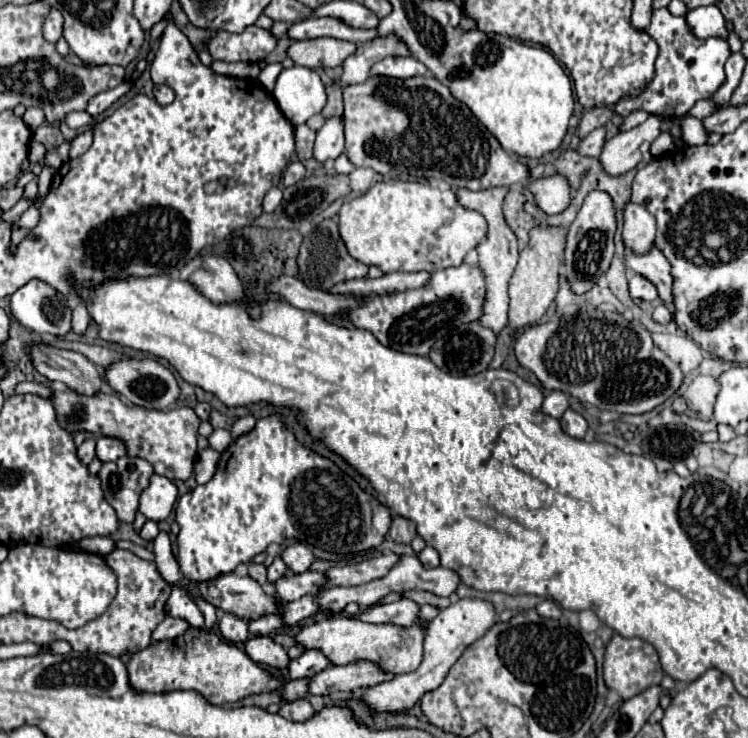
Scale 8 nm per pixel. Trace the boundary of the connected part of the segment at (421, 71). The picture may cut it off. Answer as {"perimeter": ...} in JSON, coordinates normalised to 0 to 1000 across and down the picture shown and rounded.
{"perimeter":[[[519,76],[503,84],[495,98],[508,103],[521,103],[521,106],[551,106],[551,103],[572,100],[572,92],[551,76]]]}

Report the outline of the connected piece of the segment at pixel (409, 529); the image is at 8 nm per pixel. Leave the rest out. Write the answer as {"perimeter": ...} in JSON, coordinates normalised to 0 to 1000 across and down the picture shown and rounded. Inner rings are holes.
{"perimeter":[[[527,699],[524,705],[524,713],[521,713],[521,721],[519,721],[519,729],[524,729],[527,734],[551,734],[551,729],[556,726],[556,710],[545,702],[537,702],[537,699]]]}

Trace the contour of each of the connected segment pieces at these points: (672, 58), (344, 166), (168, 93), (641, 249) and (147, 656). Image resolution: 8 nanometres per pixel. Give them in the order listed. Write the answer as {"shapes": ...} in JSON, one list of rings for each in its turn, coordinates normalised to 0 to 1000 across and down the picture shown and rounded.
{"shapes":[[[[893,11],[872,16],[872,30],[864,43],[880,57],[882,73],[877,81],[877,103],[853,133],[832,133],[818,149],[829,157],[840,157],[848,149],[880,154],[890,160],[906,160],[917,154],[933,136],[952,133],[955,125],[968,114],[968,84],[979,73],[971,54],[944,51],[933,54],[917,35],[914,22],[898,22]]],[[[455,209],[449,217],[447,217],[447,230],[452,236],[468,236],[473,230],[473,222],[465,217],[463,209]]],[[[206,117],[206,133],[209,133],[211,141],[222,144],[233,136],[233,125],[225,117]]],[[[840,274],[834,282],[834,331],[848,344],[864,344],[869,336],[874,336],[874,320],[877,320],[877,298],[864,282]]],[[[251,851],[235,867],[217,867],[209,875],[184,881],[168,900],[174,911],[174,927],[184,938],[230,938],[230,935],[262,935],[278,951],[299,957],[318,951],[334,940],[350,940],[369,935],[380,927],[380,916],[369,908],[361,911],[329,889],[316,873],[305,873],[286,856],[267,851]]]]}

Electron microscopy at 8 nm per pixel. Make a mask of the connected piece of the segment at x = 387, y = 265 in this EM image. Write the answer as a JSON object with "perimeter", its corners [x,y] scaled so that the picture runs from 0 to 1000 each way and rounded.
{"perimeter":[[[594,244],[505,247],[489,263],[460,274],[455,282],[455,320],[465,344],[489,360],[505,360],[511,369],[559,369],[594,366],[615,360],[620,347],[650,320],[650,298],[644,290],[612,276],[610,263]]]}

